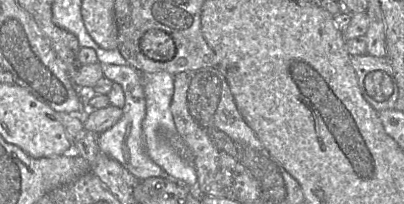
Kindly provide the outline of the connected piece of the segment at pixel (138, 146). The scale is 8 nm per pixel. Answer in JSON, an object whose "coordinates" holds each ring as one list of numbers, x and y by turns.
{"coordinates":[[101,64,104,77,122,87,124,106,120,120,108,130,97,135,99,149,108,157,117,161,138,180,162,177,171,178,159,165,148,156,142,132,142,122,146,114,146,100,141,72,129,65]]}

